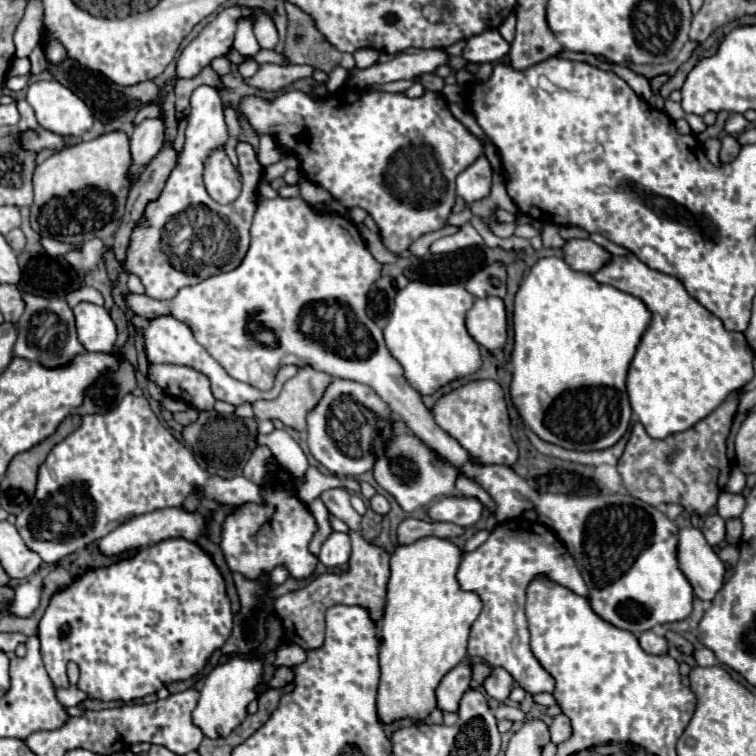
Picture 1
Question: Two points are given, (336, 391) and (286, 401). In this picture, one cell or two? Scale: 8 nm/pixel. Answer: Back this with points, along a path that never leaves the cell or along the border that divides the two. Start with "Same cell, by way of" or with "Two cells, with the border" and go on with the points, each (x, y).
Two cells, with the border (306, 431), (307, 412), (322, 398), (327, 384), (330, 384), (333, 378)

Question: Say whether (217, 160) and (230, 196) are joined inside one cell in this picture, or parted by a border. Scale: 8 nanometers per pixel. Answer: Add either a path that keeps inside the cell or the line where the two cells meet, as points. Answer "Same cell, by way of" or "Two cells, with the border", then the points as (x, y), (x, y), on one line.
Same cell, by way of (223, 183)

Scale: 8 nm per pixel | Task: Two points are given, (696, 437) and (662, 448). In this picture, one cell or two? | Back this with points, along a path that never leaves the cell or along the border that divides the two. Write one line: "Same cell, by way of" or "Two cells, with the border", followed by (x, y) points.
Same cell, by way of (679, 446)

